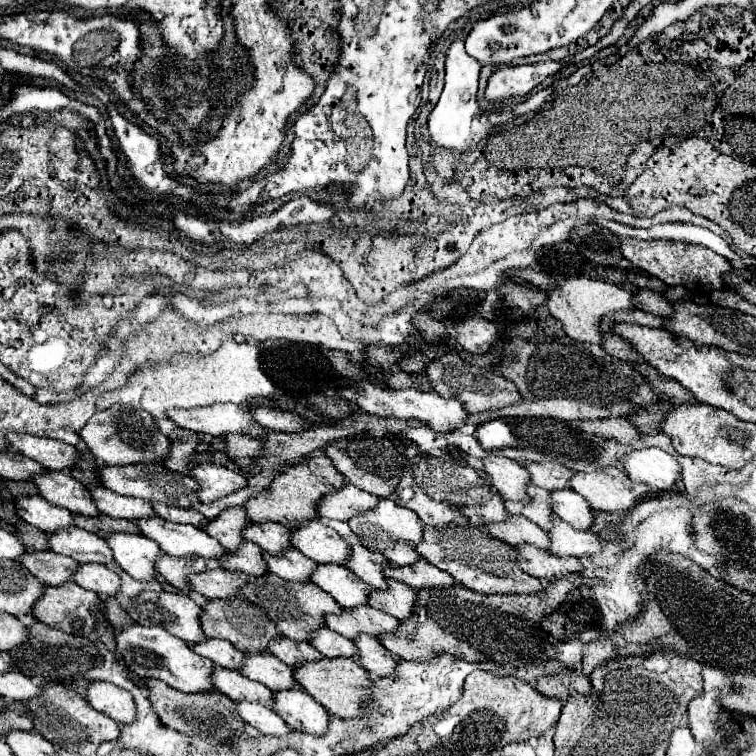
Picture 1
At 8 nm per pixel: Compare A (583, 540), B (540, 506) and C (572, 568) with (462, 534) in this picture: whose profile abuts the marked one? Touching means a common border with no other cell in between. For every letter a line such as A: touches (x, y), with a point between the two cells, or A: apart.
A: apart
B: apart
C: touches (525, 571)

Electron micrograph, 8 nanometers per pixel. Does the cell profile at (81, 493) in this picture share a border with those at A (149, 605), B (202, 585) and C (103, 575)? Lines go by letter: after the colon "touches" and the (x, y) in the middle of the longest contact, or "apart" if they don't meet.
A: apart
B: apart
C: apart

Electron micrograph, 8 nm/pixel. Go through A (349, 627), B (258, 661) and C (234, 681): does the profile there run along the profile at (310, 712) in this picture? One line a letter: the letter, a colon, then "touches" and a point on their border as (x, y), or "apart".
A: apart
B: touches (288, 690)
C: touches (273, 700)

